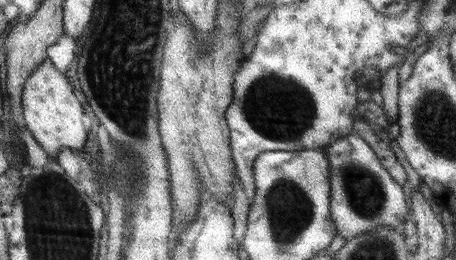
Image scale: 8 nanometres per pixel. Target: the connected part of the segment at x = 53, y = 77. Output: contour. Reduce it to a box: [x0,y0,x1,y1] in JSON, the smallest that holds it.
[23,59,89,159]

